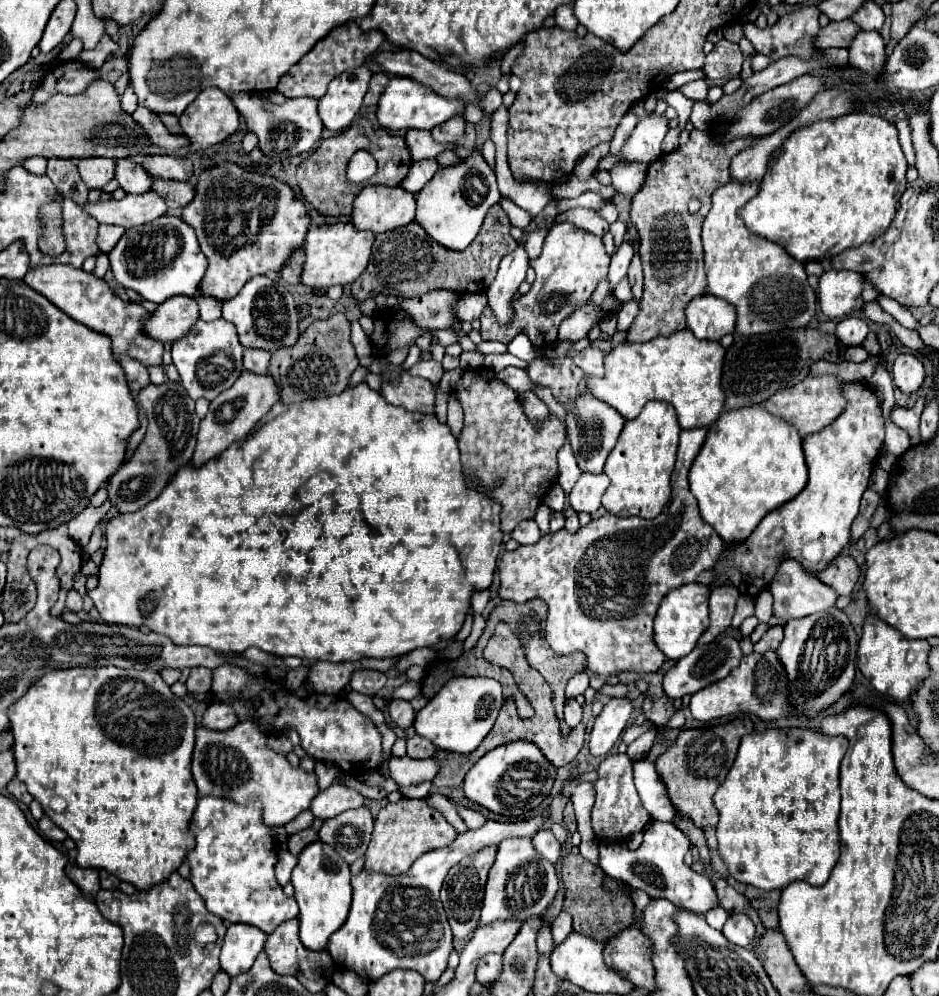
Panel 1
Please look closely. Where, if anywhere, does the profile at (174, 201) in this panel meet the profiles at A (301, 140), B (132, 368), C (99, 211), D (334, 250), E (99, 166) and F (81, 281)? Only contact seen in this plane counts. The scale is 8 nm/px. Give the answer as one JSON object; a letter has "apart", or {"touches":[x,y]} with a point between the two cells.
{"A":"apart","B":"apart","C":{"touches":[161,196]},"D":"apart","E":"apart","F":"apart"}

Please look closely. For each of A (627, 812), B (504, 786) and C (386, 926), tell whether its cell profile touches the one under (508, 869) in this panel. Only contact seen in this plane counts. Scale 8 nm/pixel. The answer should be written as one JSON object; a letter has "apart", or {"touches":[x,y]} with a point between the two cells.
{"A":"apart","B":"apart","C":{"touches":[513,837]}}

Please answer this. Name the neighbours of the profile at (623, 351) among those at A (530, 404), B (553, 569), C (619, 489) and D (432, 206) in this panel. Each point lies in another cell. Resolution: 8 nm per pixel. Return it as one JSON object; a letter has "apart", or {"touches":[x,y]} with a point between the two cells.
{"A":"apart","B":{"touches":[695,427]},"C":{"touches":[662,401]},"D":"apart"}

